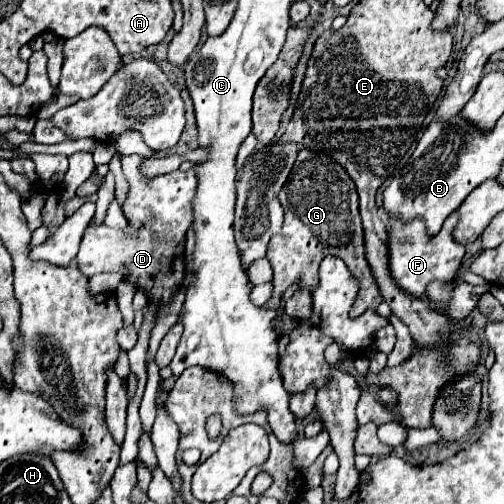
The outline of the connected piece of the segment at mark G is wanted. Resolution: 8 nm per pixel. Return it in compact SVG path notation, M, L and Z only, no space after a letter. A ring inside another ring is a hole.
M303 148L295 160L295 166L285 186L279 192L279 200L285 210L285 222L281 232L275 234L269 242L267 260L273 266L273 294L267 304L263 304L263 308L277 310L281 306L283 290L293 284L297 284L299 288L309 288L313 292L319 282L321 260L333 254L347 262L347 268L359 282L359 294L351 306L349 318L357 318L369 308L377 310L383 298L365 260L357 190L349 174L327 154Z

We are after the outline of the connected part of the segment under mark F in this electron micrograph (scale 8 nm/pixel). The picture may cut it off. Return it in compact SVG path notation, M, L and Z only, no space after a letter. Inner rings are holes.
M457 210L449 214L439 234L429 238L425 234L425 222L421 218L413 218L413 222L401 222L401 218L389 218L389 272L393 282L409 296L415 296L429 304L429 298L425 298L425 290L433 280L439 282L455 282L457 274L461 270L461 262L465 256L465 244L459 244L453 238L453 226L457 224Z

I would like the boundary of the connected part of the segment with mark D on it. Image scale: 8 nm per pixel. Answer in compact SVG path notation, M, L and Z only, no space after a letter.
M139 154L121 158L121 168L129 182L129 192L123 202L127 226L117 230L109 228L107 224L89 224L79 246L77 266L85 276L123 272L123 282L133 284L147 296L157 324L161 312L173 304L185 276L185 234L193 220L193 198L197 194L199 164L193 164L187 172L175 170L147 178L141 172L143 160L145 158Z

